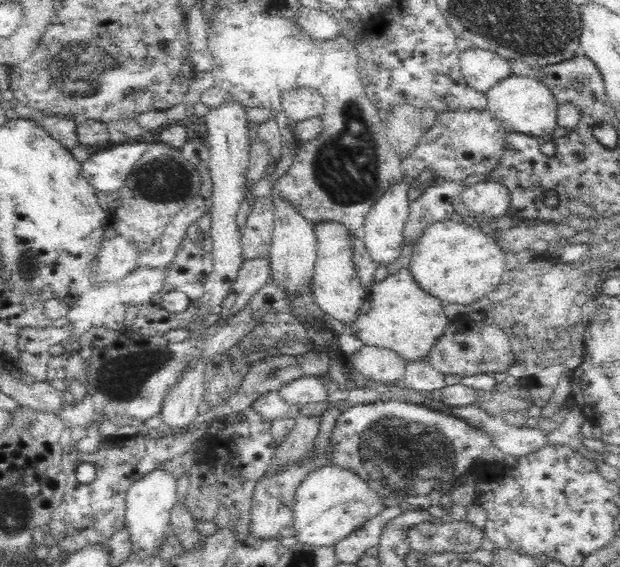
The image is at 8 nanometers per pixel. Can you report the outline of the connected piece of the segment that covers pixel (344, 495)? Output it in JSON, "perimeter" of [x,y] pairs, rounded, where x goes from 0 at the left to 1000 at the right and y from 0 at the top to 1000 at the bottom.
{"perimeter":[[[527,820],[503,829],[476,866],[473,914],[466,954],[479,954],[515,965],[539,963],[545,954],[569,940],[589,919],[605,912],[619,882],[576,834],[553,824]]]}

